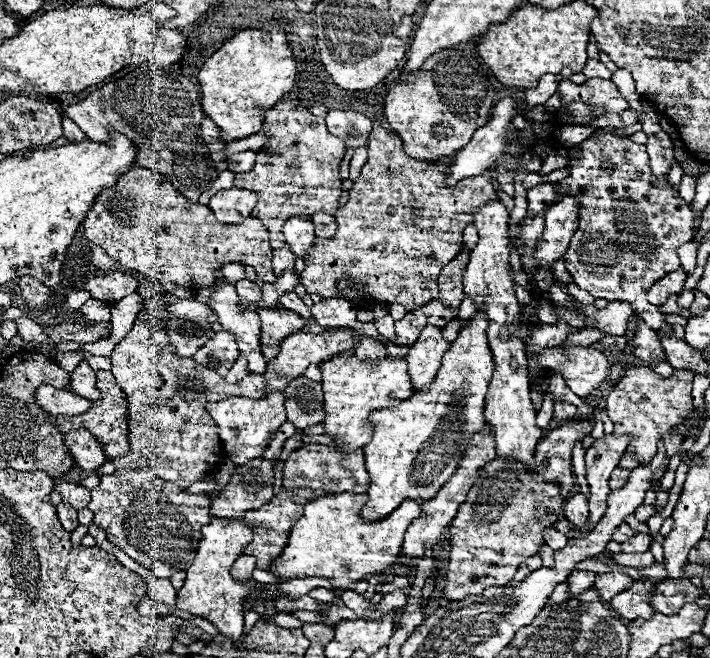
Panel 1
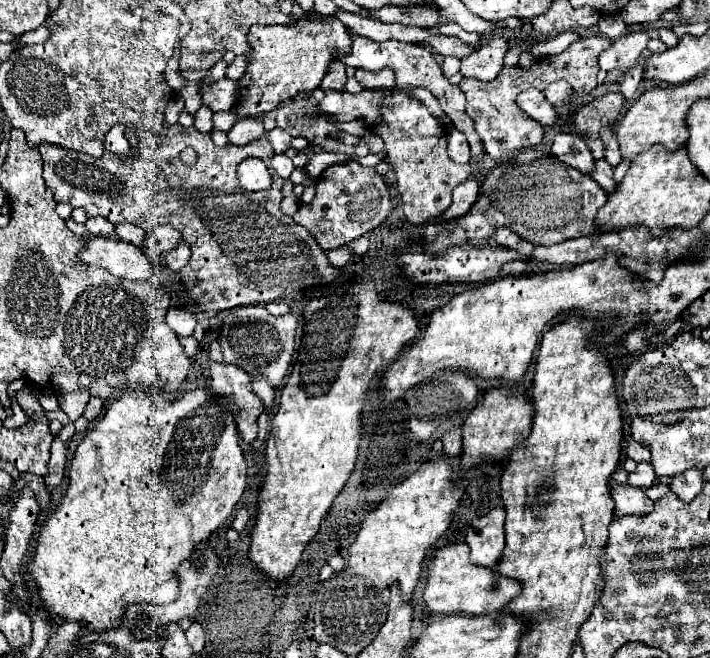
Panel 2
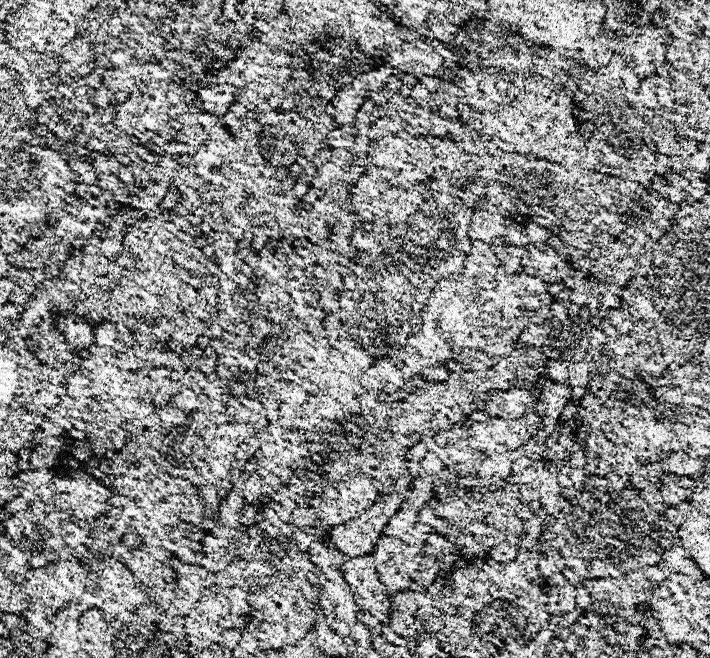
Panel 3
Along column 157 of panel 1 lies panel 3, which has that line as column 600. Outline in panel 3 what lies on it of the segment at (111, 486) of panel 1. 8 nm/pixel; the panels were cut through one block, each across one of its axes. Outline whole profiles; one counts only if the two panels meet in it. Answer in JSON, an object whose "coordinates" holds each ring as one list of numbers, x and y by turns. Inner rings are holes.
{"coordinates":[[559,459,554,460,554,464,548,462,547,470,556,476,562,490,554,514,548,514,544,508,540,510,544,522,536,544,542,546,542,554,548,556,574,586,590,576,620,578,634,568,660,564,666,548,680,546,680,540,664,528,662,516,640,498,640,492,626,474,588,474,584,468,572,468]]}

